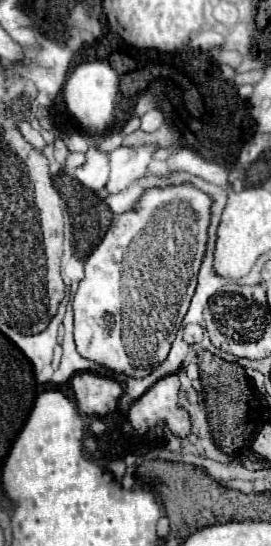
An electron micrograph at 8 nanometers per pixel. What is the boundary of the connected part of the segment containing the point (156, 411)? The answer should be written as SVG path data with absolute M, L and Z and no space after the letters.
M177 375L163 377L157 381L141 399L137 399L127 415L129 425L137 435L163 425L175 437L187 437L191 433L191 417L179 405L181 381Z

